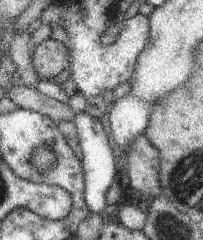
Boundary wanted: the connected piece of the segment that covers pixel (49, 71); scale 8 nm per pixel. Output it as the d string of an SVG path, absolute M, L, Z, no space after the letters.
M55 39L36 45L33 52L33 67L41 79L47 81L57 78L60 72L67 68L68 48Z

